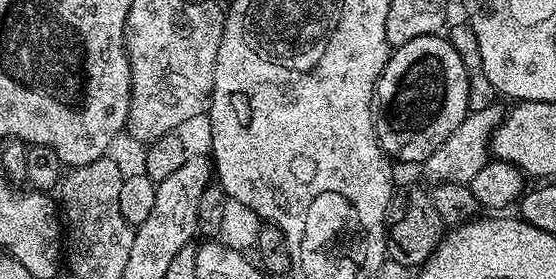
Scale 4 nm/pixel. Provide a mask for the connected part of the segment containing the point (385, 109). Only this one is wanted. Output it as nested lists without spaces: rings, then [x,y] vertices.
[[[444,35],[415,37],[405,45],[392,49],[389,61],[377,79],[375,93],[375,123],[377,140],[386,156],[394,161],[406,160],[409,164],[420,165],[453,131],[465,121],[469,110],[469,79],[463,66],[463,58],[455,54],[455,46]]]

